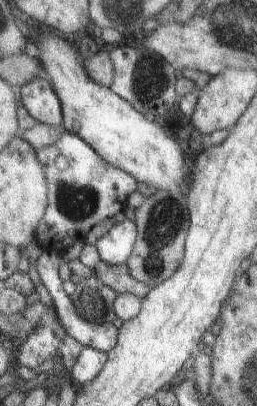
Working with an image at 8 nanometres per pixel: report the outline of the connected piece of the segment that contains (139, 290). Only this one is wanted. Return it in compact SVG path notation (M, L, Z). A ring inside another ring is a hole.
M103 260L95 270L108 286L116 289L121 295L124 293L135 294L144 299L150 295L154 287L139 281L132 273L129 264L113 265Z

